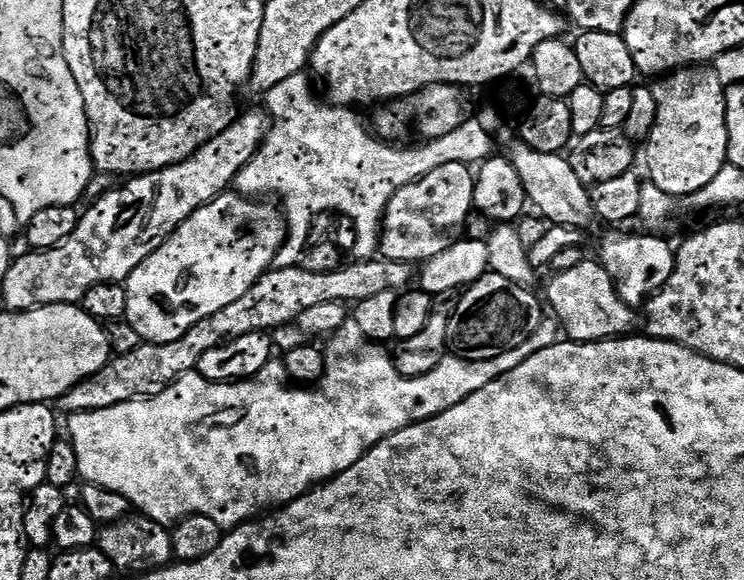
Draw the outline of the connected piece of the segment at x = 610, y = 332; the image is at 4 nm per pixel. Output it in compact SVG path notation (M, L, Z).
M586 258L574 270L555 273L548 284L546 304L560 319L569 341L577 344L599 344L602 340L623 338L633 331L636 316L633 305L624 301L615 280L605 270L599 259Z

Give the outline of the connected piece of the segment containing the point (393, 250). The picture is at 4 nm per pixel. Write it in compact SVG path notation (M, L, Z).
M446 162L438 170L430 170L422 179L402 186L390 198L380 230L379 255L386 260L397 260L413 266L433 260L442 250L456 243L460 227L474 212L473 169L462 162Z

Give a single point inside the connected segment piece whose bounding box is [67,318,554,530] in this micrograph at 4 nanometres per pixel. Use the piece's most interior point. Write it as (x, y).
(228, 450)

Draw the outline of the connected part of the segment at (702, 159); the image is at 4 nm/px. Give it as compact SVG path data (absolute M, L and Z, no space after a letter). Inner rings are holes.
M693 66L677 68L667 73L651 85L656 103L656 121L652 132L646 141L648 147L648 176L647 179L658 190L668 196L687 198L696 192L701 192L728 163L728 127L726 126L726 102L724 93L726 86L718 78L715 67Z

